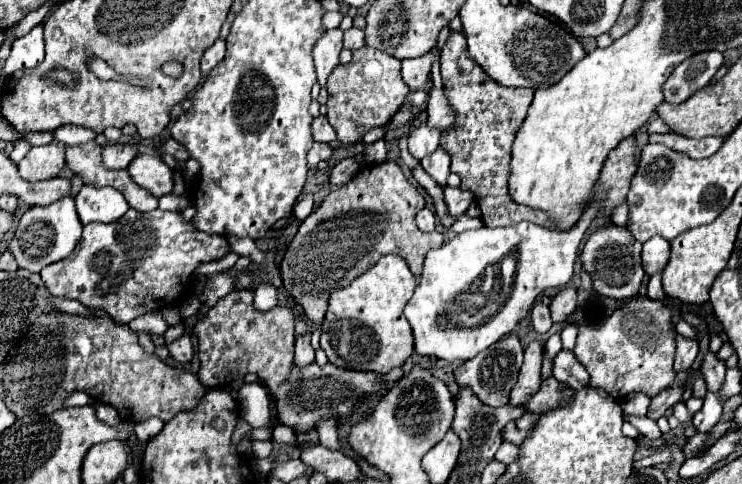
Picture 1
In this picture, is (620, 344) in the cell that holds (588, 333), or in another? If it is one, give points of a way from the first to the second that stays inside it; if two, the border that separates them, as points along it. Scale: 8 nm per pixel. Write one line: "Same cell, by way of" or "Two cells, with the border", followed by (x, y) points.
Same cell, by way of (603, 343), (611, 352)

